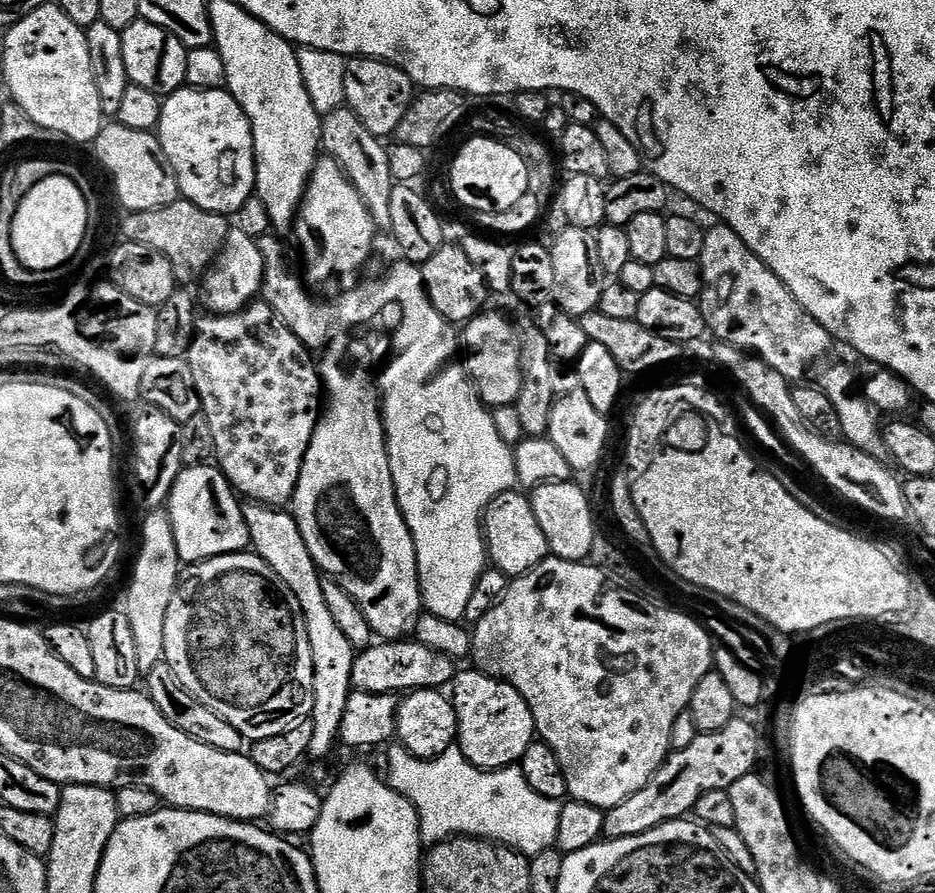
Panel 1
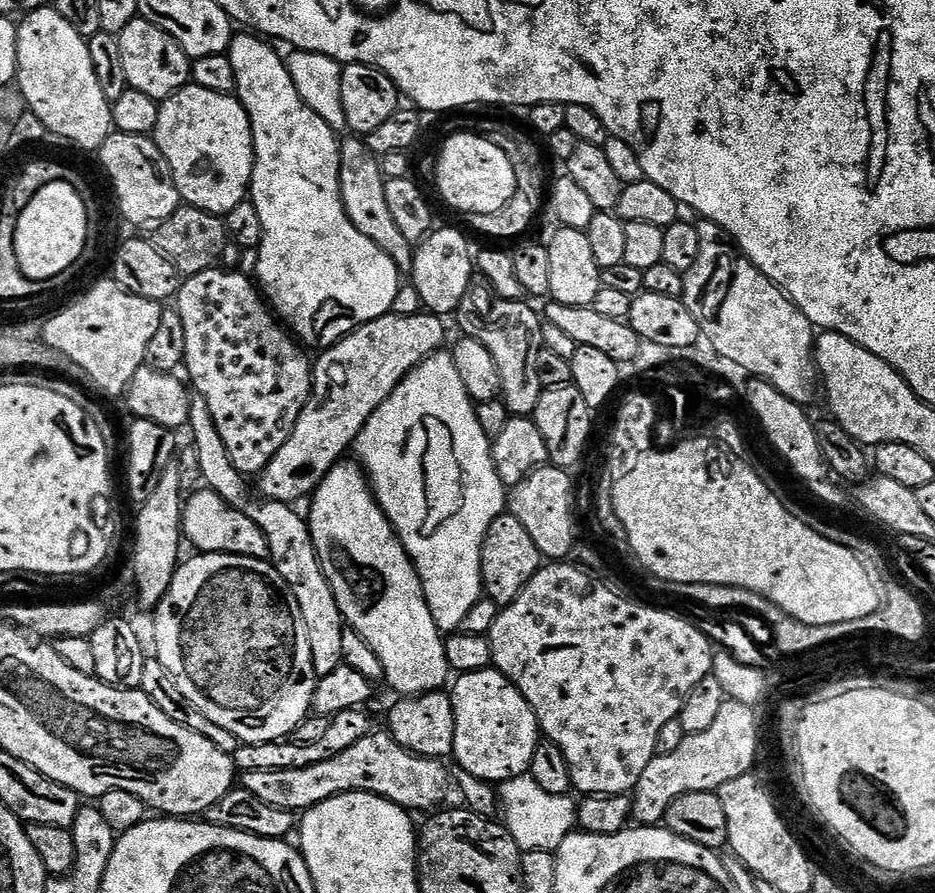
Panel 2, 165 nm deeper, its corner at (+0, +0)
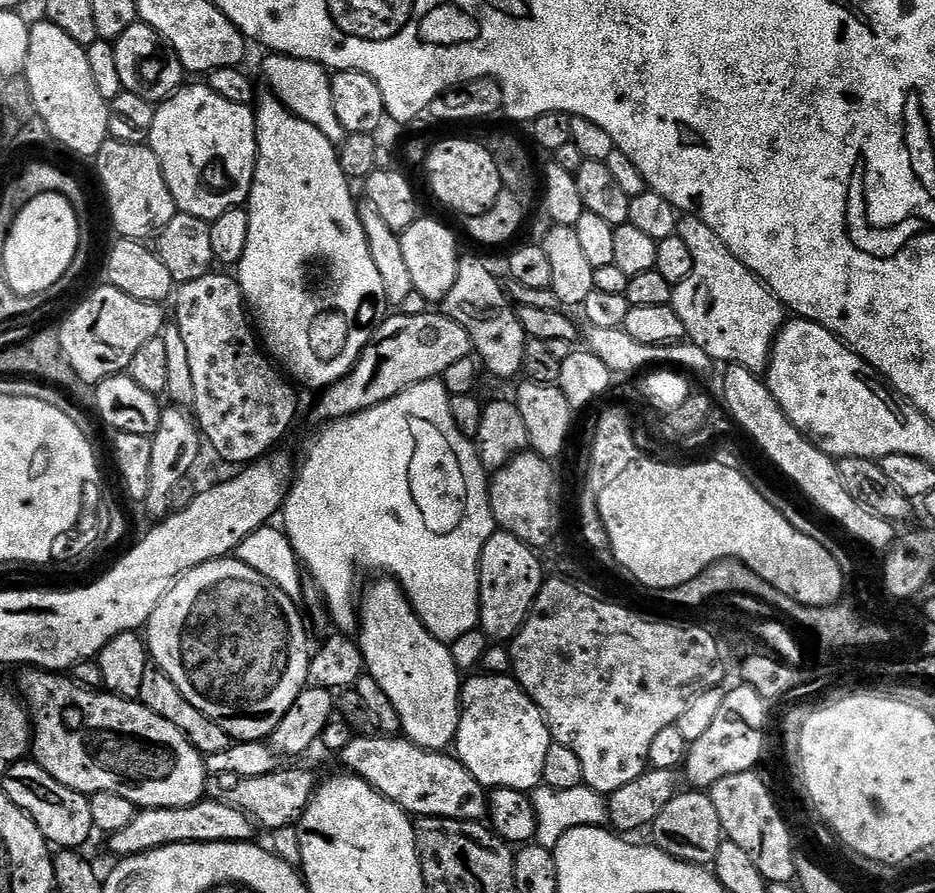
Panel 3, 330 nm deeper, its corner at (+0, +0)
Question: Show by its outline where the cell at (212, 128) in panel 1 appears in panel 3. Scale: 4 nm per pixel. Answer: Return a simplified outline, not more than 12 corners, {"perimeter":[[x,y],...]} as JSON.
{"perimeter":[[207,83],[156,108],[177,209],[211,222],[256,173],[256,113]]}

